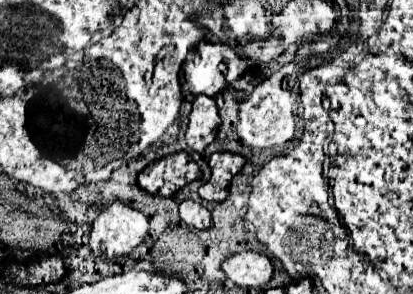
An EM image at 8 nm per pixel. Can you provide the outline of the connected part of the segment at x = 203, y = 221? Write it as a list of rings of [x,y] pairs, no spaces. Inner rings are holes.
[[[185,199],[181,205],[179,205],[179,215],[189,227],[195,227],[195,229],[205,229],[207,227],[207,219],[211,219],[209,209],[205,209],[203,205],[199,205],[191,199]]]

